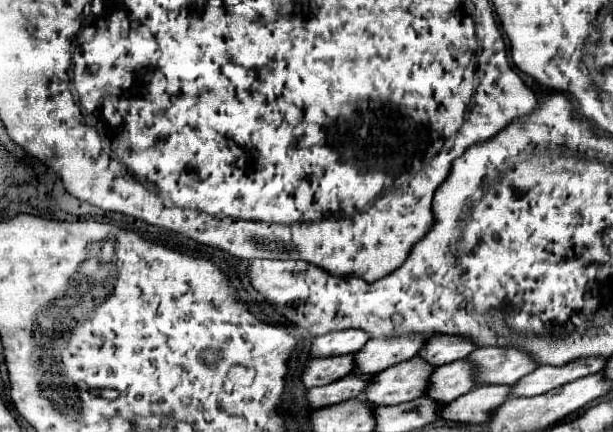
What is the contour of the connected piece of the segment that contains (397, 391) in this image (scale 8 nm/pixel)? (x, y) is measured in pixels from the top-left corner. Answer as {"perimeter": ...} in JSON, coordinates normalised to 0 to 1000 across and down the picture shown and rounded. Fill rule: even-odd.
{"perimeter":[[[672,829],[653,843],[643,843],[610,870],[610,884],[600,894],[594,921],[610,940],[636,940],[653,931],[669,931],[698,907],[698,875],[711,852],[692,847],[685,829]]]}

